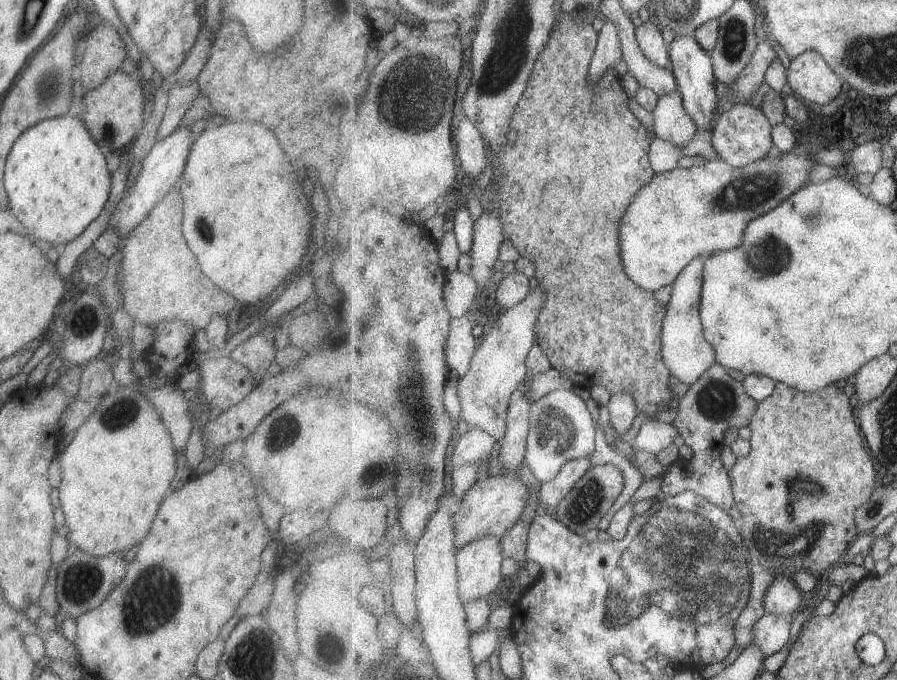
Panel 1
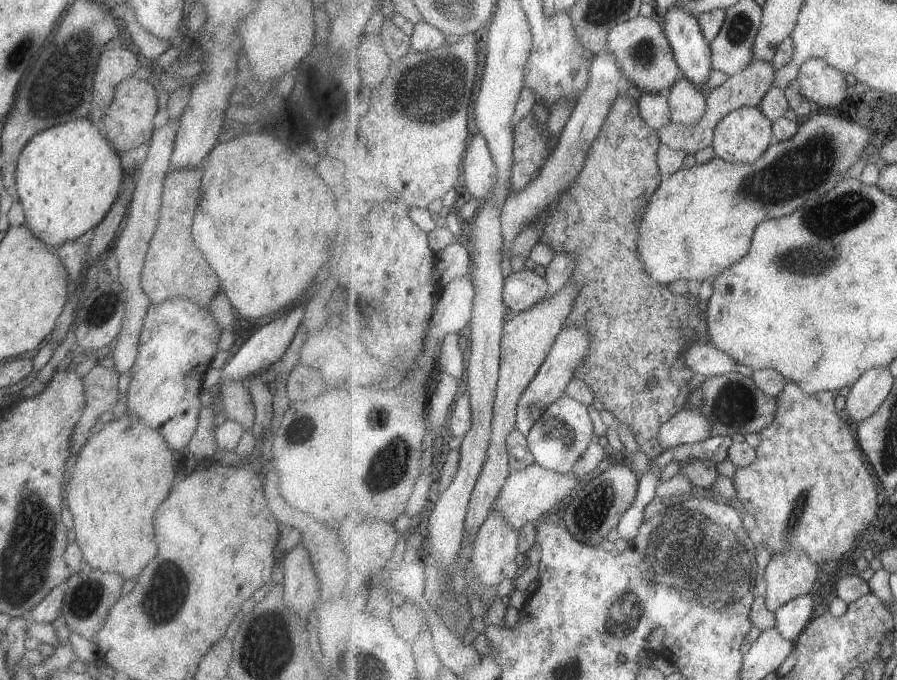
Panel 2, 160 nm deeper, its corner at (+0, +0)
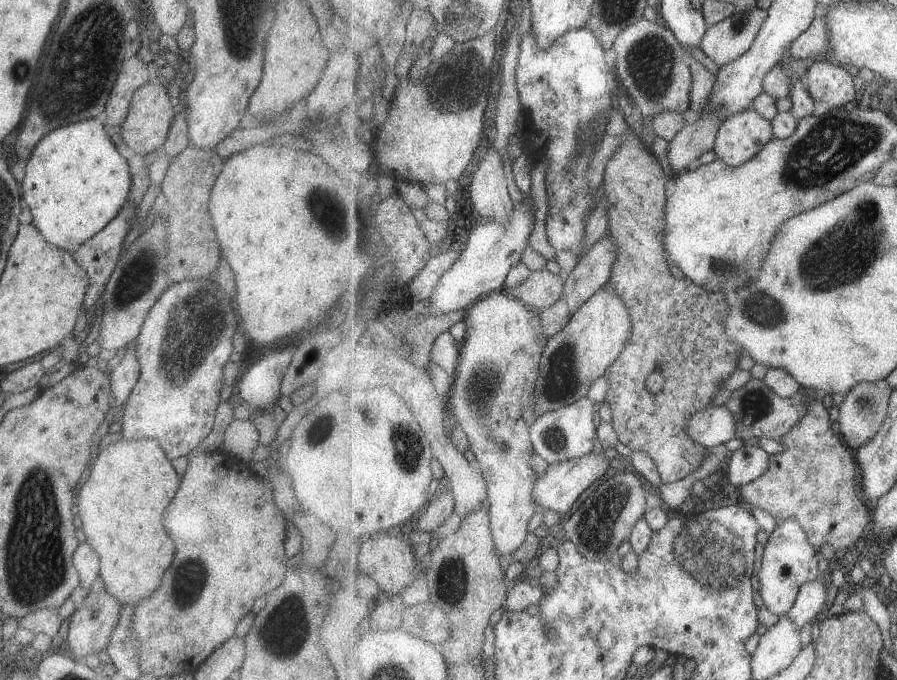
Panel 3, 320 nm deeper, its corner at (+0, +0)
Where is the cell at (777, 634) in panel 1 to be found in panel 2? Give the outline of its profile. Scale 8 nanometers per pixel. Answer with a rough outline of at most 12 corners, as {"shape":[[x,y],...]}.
{"shape":[[816,592],[776,613],[784,638],[796,643],[812,622]]}

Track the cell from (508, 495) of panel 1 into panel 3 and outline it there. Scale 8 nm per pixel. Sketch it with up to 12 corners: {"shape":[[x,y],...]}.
{"shape":[[591,451],[550,464],[534,486],[538,508],[569,512],[609,470]]}

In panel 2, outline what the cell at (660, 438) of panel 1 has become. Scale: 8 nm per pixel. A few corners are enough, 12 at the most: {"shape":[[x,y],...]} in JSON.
{"shape":[[695,407],[660,431],[661,447],[701,443],[711,423]]}

